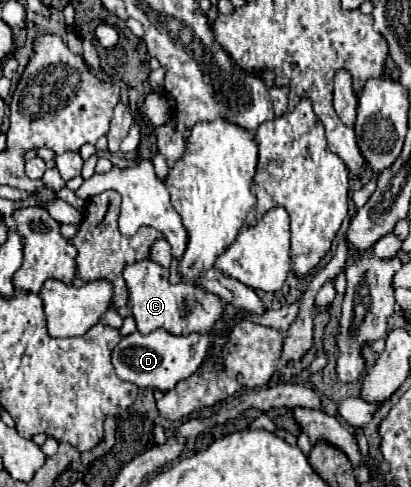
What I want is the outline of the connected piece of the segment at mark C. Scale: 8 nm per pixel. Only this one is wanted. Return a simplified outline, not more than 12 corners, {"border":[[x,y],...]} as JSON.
{"border":[[152,259],[124,269],[142,335],[208,333],[224,301],[194,281],[168,283]]}

